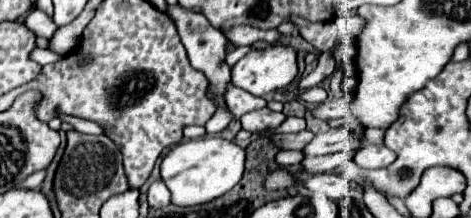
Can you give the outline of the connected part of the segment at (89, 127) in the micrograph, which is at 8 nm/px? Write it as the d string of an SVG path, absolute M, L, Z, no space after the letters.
M59 116L63 122L69 122L75 126L75 130L79 132L85 132L85 134L103 134L103 128L95 122L87 122L87 120L79 120L79 118L73 118L73 116Z

